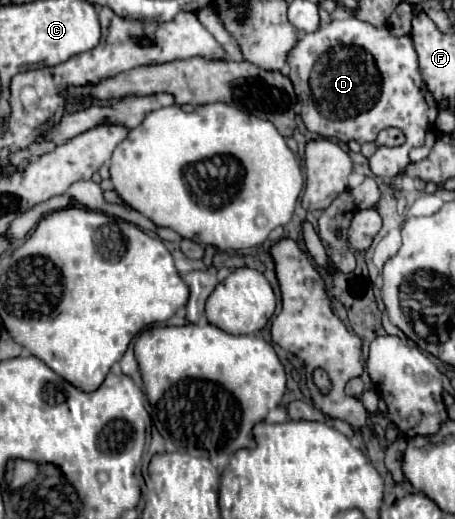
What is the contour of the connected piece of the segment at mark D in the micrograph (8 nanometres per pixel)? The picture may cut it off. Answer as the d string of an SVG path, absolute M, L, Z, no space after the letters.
M331 20L329 24L321 26L317 32L305 34L297 46L289 52L289 78L295 86L297 100L301 104L301 118L309 132L321 134L325 138L337 138L343 142L357 140L375 142L377 134L387 126L397 126L405 132L407 142L399 148L377 148L371 158L371 170L375 176L385 180L403 172L409 162L409 148L423 146L425 134L429 128L429 102L423 90L423 80L417 68L417 54L409 36L393 36L387 26L375 28L363 20Z

